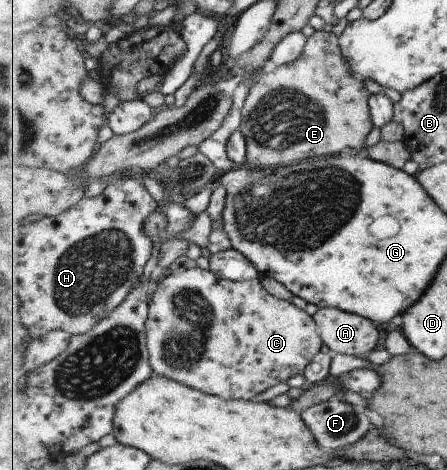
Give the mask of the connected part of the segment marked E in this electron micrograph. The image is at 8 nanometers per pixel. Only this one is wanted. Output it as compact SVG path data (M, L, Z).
M323 30L308 35L304 53L296 61L277 66L273 71L260 75L250 87L242 107L239 126L247 141L247 165L262 169L326 156L366 157L368 149L364 147L374 126L369 106L370 96L364 80L359 80L351 72L338 36Z

